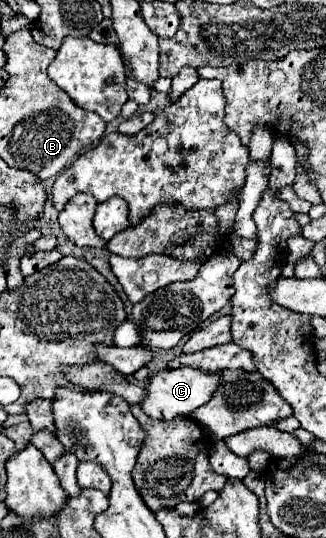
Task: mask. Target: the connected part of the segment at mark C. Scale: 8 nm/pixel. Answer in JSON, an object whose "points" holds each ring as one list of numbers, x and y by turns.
{"points":[[196,368,164,370,150,378,148,394,146,394,144,402,140,402,140,408,148,416,162,418,162,420,174,420,174,416,188,416,196,408,208,404,218,386,220,386,220,372,204,372,204,370,196,370]]}

